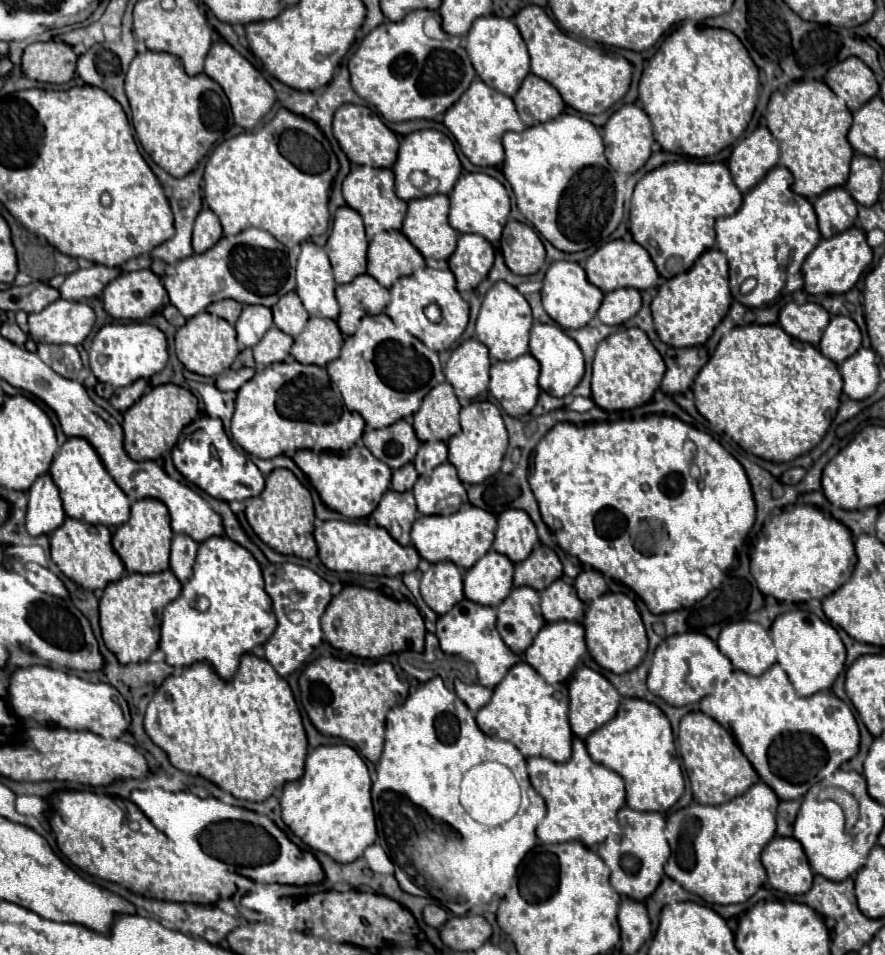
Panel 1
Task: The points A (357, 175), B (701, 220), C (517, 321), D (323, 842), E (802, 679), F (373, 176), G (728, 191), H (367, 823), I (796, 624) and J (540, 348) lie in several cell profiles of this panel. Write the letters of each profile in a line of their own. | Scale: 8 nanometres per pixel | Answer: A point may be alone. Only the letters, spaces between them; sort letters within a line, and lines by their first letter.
A F
B G
C
D H
E I
J

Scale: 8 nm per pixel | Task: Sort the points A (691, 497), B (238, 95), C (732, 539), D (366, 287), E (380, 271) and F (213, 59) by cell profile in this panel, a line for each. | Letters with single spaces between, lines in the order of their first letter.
A C
B F
D
E

